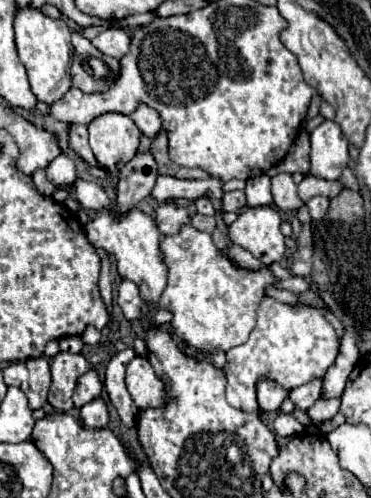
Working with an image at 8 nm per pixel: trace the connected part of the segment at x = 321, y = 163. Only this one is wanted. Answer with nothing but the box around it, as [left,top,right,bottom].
[309,120,347,180]

